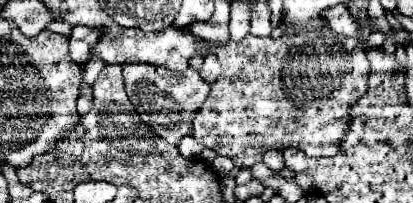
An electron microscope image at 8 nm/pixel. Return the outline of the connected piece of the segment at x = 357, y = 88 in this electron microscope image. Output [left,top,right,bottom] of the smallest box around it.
[193,28,369,166]

